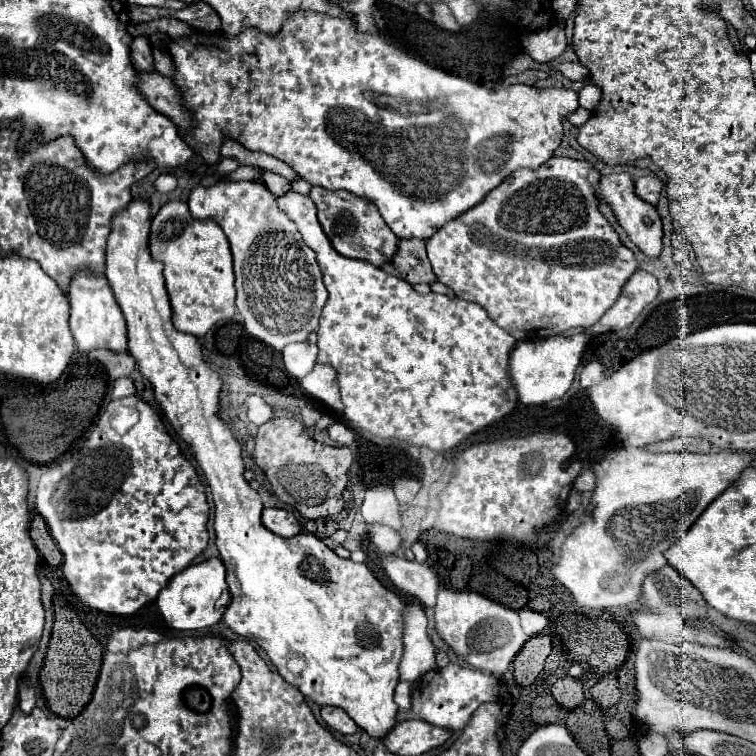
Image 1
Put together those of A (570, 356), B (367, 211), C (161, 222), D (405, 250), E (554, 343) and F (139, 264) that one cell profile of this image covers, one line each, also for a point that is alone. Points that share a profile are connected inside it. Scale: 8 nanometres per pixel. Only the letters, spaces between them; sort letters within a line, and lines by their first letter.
A E
B
C
D
F

